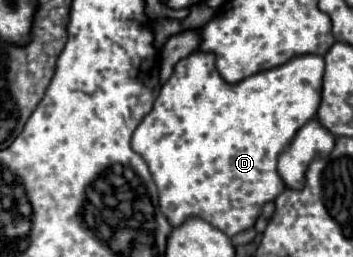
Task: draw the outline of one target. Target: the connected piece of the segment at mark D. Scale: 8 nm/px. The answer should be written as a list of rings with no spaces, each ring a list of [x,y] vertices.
[[[195,50],[177,62],[153,110],[141,120],[131,138],[131,148],[147,162],[159,190],[159,206],[173,226],[179,226],[189,216],[199,216],[227,236],[253,228],[263,204],[285,190],[277,174],[277,158],[297,130],[315,116],[321,102],[323,68],[321,56],[305,54],[279,68],[253,74],[239,84],[229,84],[219,76],[213,52]]]

